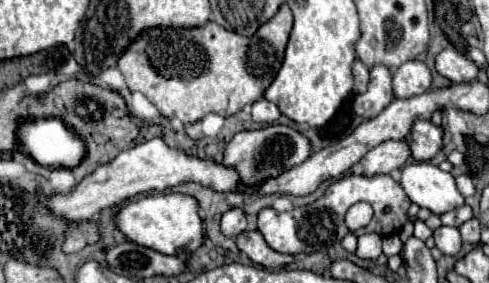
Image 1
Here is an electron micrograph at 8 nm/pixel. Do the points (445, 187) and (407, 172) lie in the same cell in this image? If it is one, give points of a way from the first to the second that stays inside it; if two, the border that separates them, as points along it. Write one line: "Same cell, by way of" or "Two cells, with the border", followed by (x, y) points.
Same cell, by way of (443, 192)

